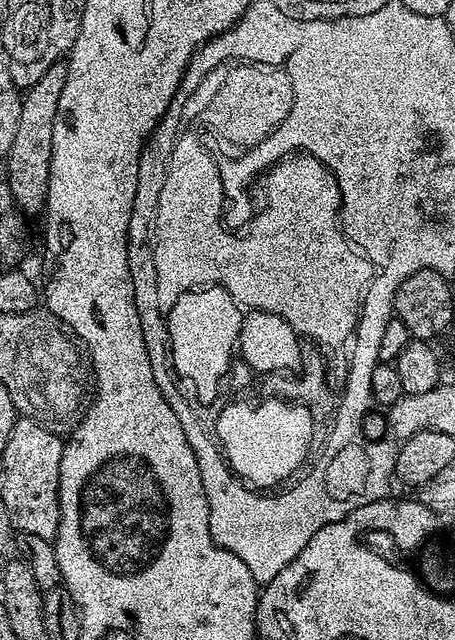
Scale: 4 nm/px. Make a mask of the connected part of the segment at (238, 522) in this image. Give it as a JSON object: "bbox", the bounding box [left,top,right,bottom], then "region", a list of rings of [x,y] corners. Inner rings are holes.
{"bbox":[147,341,397,585],"region":[[[165,341],[150,343],[147,347],[153,377],[161,389],[165,401],[169,401],[170,408],[181,421],[181,425],[185,429],[185,437],[189,441],[193,453],[197,456],[201,485],[205,489],[205,497],[209,505],[211,536],[219,547],[224,547],[226,551],[231,551],[237,557],[241,557],[241,561],[245,561],[249,573],[253,573],[256,584],[266,585],[269,581],[273,581],[273,577],[277,577],[277,573],[281,573],[281,569],[285,569],[289,565],[289,561],[293,561],[297,557],[297,553],[301,553],[301,549],[305,549],[305,545],[309,545],[309,537],[313,537],[313,533],[317,533],[317,529],[325,529],[325,525],[341,521],[349,513],[361,509],[361,505],[369,505],[376,503],[379,499],[388,498],[390,491],[387,490],[390,489],[391,483],[393,484],[395,479],[397,447],[394,442],[391,442],[392,444],[374,443],[373,440],[366,439],[365,427],[339,427],[339,431],[329,431],[326,436],[327,452],[316,461],[315,468],[296,487],[291,487],[288,491],[281,492],[280,495],[260,493],[245,485],[243,479],[233,474],[227,460],[221,454],[218,442],[199,443],[201,420],[189,405],[184,388],[171,383],[171,371],[167,369],[164,362],[163,345],[165,345]]]}

